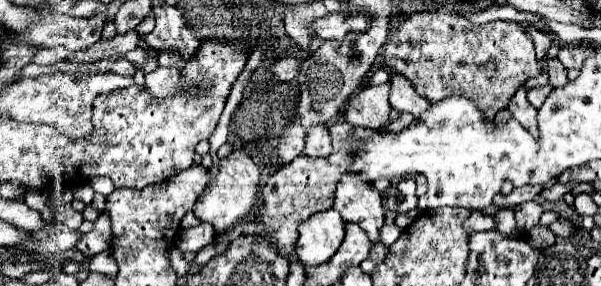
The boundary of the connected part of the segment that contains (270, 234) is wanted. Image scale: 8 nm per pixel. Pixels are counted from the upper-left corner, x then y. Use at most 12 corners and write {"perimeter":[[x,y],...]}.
{"perimeter":[[299,155],[269,177],[255,221],[291,259],[297,227],[333,207],[341,169]]}

